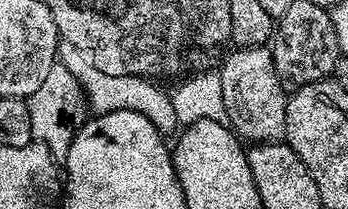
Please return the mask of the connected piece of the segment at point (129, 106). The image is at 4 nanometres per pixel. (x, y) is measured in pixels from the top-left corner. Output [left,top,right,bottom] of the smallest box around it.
[57,41,181,135]

